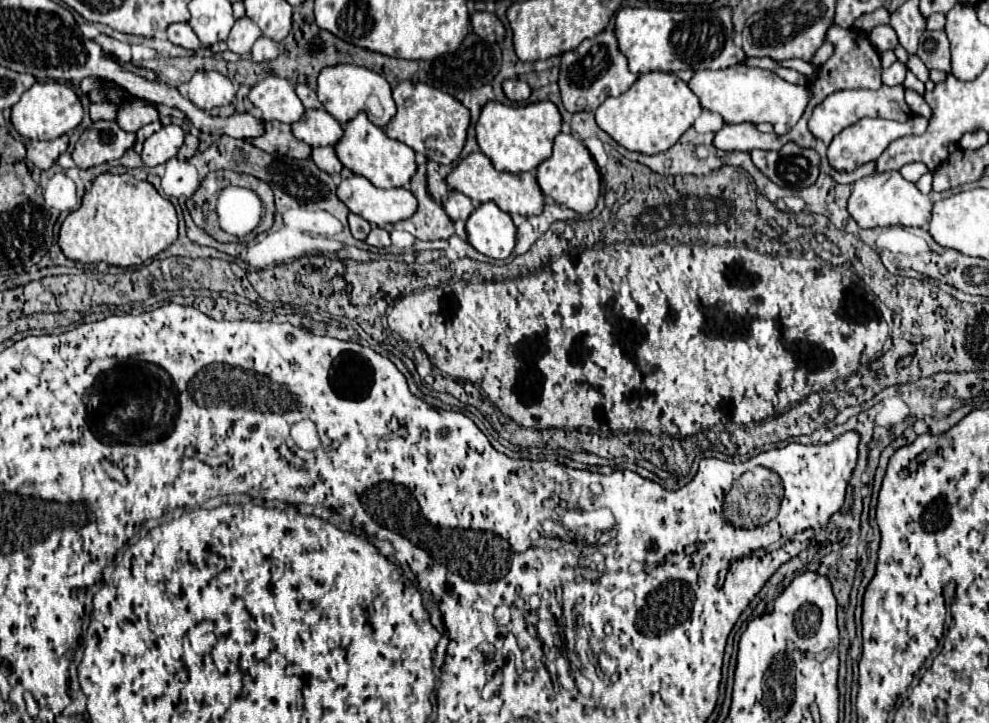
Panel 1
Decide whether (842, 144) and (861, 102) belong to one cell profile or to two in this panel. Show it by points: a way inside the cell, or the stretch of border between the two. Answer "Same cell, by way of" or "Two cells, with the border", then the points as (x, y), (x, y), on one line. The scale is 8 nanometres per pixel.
Two cells, with the border (828, 146), (843, 129), (854, 125), (865, 117), (905, 122), (915, 115)

